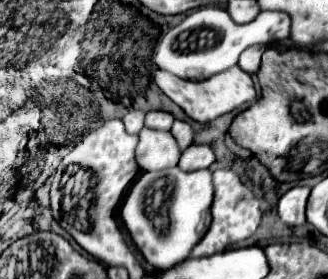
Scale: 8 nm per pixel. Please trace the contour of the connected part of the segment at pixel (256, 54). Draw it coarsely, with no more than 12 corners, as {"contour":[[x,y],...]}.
{"contour":[[266,46],[245,50],[238,65],[247,74],[257,74]]}

